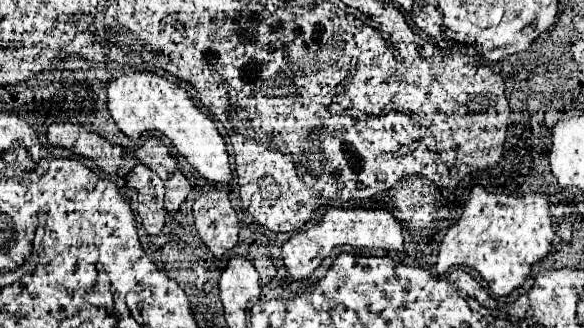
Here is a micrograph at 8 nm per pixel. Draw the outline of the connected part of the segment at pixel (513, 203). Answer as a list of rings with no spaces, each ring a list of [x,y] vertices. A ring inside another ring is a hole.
[[[477,185],[471,189],[461,217],[449,227],[441,241],[435,271],[445,275],[451,267],[465,265],[481,273],[489,289],[499,297],[509,295],[531,273],[531,265],[541,261],[553,241],[549,201],[543,193],[529,195],[505,195],[489,193]]]

